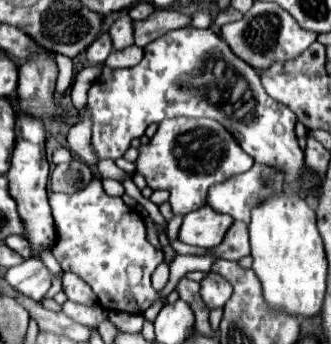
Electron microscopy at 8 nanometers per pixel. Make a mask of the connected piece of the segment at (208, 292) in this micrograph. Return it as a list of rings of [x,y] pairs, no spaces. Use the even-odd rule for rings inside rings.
[[[210,272],[204,280],[202,280],[202,290],[200,290],[200,294],[202,294],[202,300],[204,300],[204,304],[210,308],[210,310],[214,310],[214,308],[224,308],[224,304],[230,300],[230,296],[232,296],[232,288],[230,288],[230,284],[226,282],[226,280],[222,280],[222,276],[218,276],[218,274],[214,274],[214,272]]]

